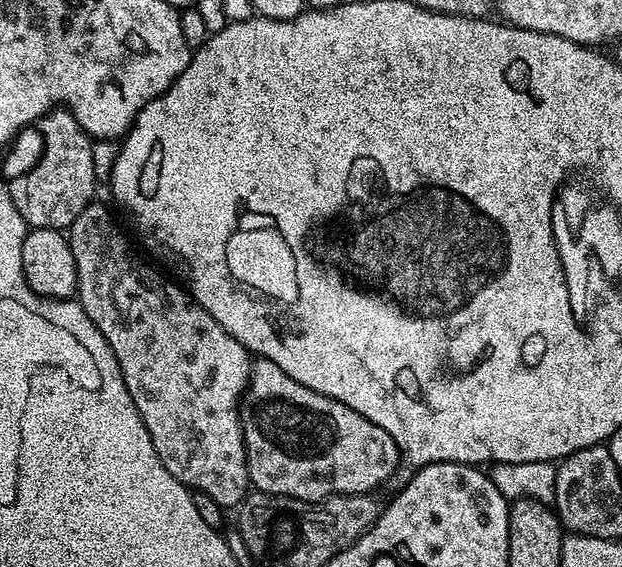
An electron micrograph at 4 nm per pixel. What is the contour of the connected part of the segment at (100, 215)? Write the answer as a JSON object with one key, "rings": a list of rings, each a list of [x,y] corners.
{"rings":[[[93,204],[82,208],[82,212],[78,212],[78,220],[74,220],[68,227],[66,237],[74,252],[74,264],[78,268],[76,294],[80,306],[86,312],[86,316],[90,316],[90,320],[94,320],[98,332],[102,332],[102,336],[106,336],[106,344],[110,344],[110,348],[118,360],[118,368],[122,372],[126,388],[130,392],[138,412],[144,417],[144,423],[150,432],[150,440],[154,444],[162,464],[166,464],[166,472],[170,472],[170,476],[177,478],[189,490],[210,496],[210,500],[214,500],[219,506],[239,507],[250,493],[248,461],[244,451],[244,433],[240,427],[240,404],[245,390],[248,389],[248,377],[253,364],[248,349],[242,344],[238,344],[238,340],[234,340],[234,336],[230,336],[230,332],[226,332],[226,328],[222,328],[222,324],[218,324],[218,320],[214,320],[214,316],[210,316],[210,312],[206,312],[206,308],[199,306],[183,285],[175,286],[170,279],[163,278],[154,267],[147,266],[140,258],[135,258],[128,251],[128,242],[124,239],[123,232],[116,227],[116,222],[106,207]]]}

